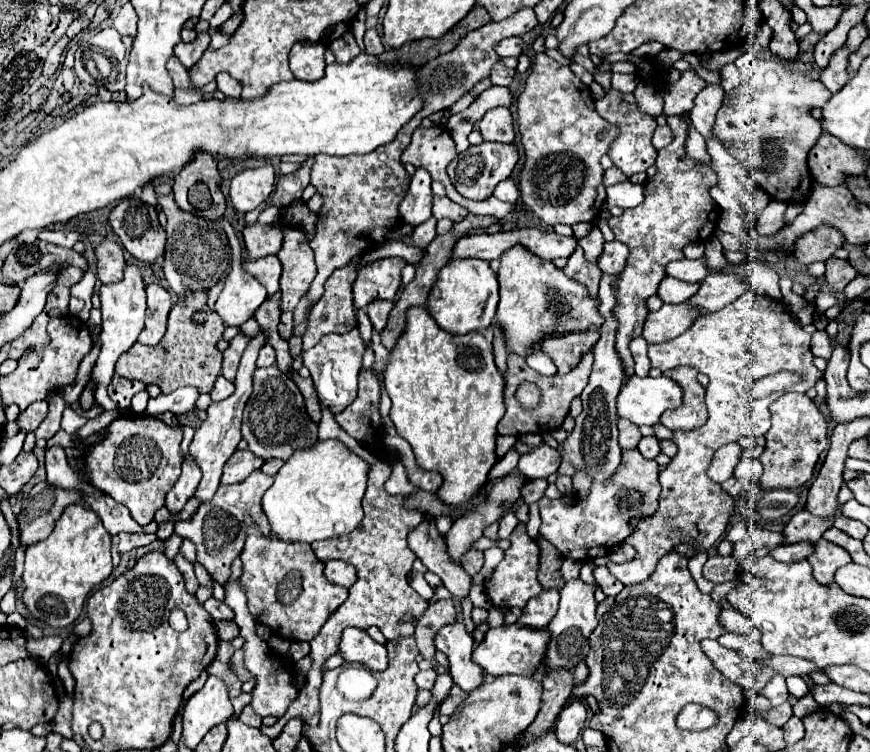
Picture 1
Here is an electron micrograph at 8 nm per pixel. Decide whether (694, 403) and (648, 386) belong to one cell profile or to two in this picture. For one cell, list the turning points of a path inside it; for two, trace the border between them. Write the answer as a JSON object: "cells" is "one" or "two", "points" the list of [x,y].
{"cells":"two","points":[[659,421],[667,410],[679,407],[682,404],[683,397],[680,385],[664,374]]}

